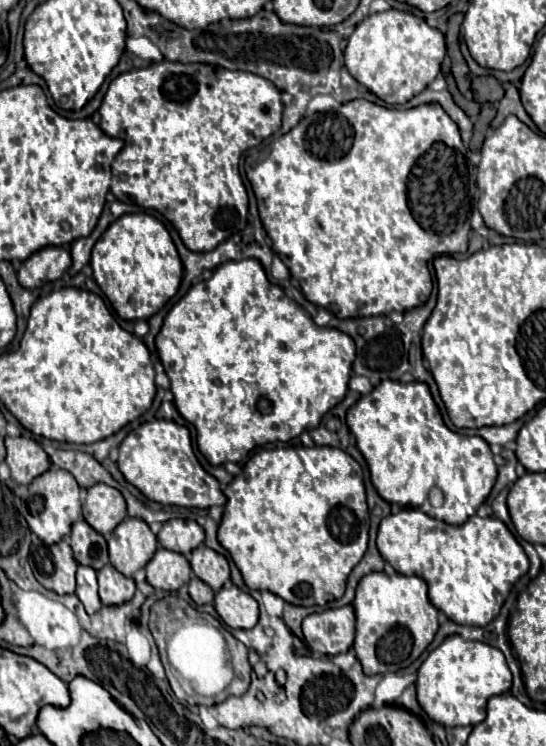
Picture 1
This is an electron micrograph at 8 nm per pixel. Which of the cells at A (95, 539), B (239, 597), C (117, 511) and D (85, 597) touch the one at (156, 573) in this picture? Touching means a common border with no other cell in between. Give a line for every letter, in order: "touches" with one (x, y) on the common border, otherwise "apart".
A: apart
B: apart
C: apart
D: apart

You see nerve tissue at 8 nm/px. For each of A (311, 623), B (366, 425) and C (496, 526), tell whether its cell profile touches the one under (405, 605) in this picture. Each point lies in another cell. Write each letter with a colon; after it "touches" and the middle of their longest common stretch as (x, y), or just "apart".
A: touches (354, 624)
B: apart
C: touches (425, 583)

